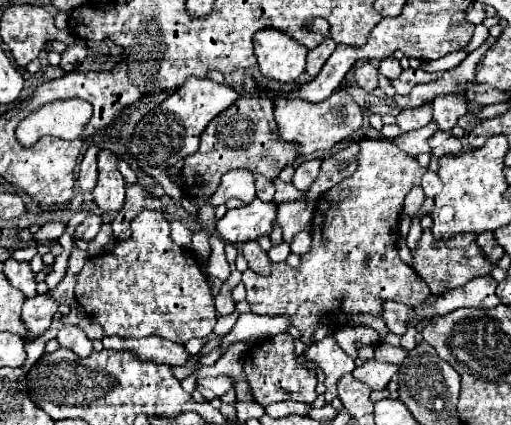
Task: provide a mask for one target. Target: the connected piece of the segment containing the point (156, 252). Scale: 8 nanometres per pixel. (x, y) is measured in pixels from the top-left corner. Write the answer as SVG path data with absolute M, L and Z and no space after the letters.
M142 210L132 220L132 236L118 240L108 254L92 256L76 276L76 302L84 312L104 328L106 336L148 338L160 336L178 344L190 338L204 338L214 330L216 310L210 284L192 250L178 246L170 238L170 224L160 210Z

